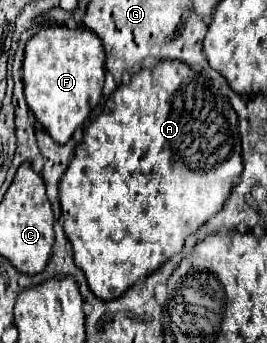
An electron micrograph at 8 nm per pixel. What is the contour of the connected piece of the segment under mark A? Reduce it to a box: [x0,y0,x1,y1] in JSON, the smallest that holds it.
[59,61,241,301]

